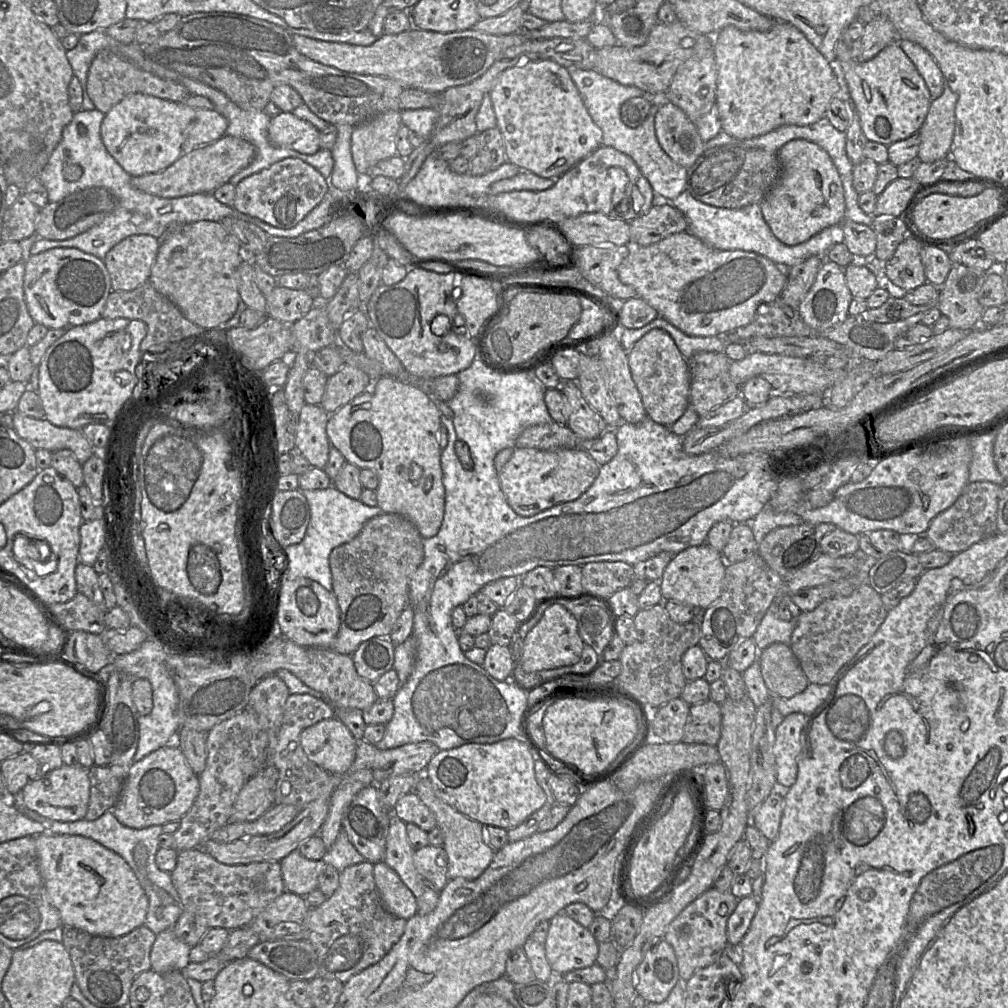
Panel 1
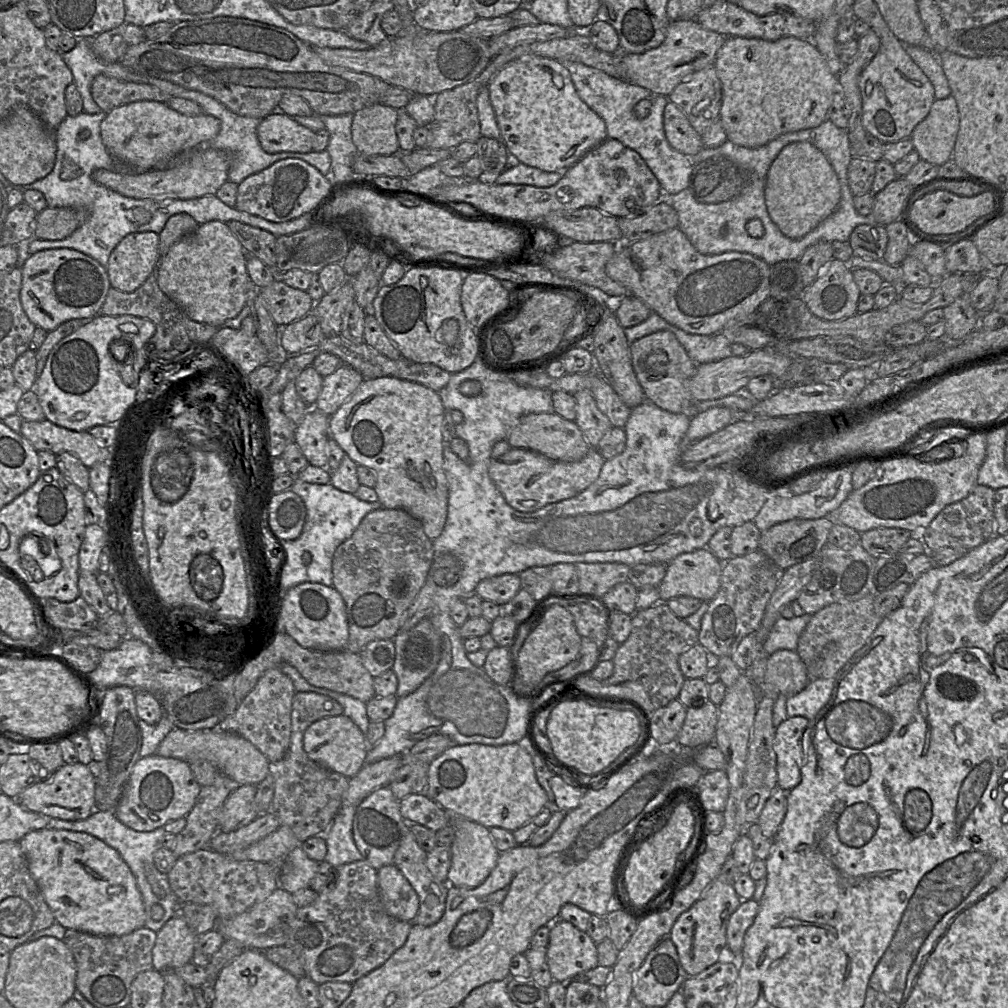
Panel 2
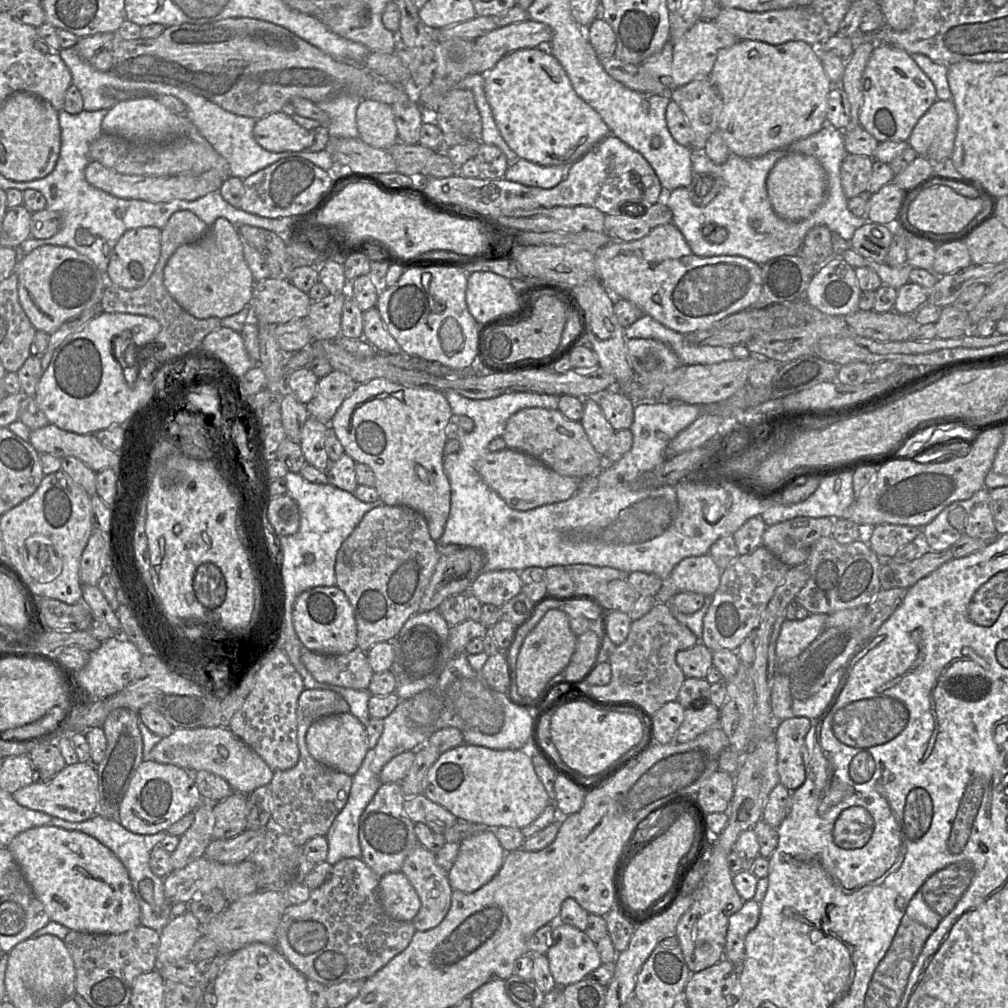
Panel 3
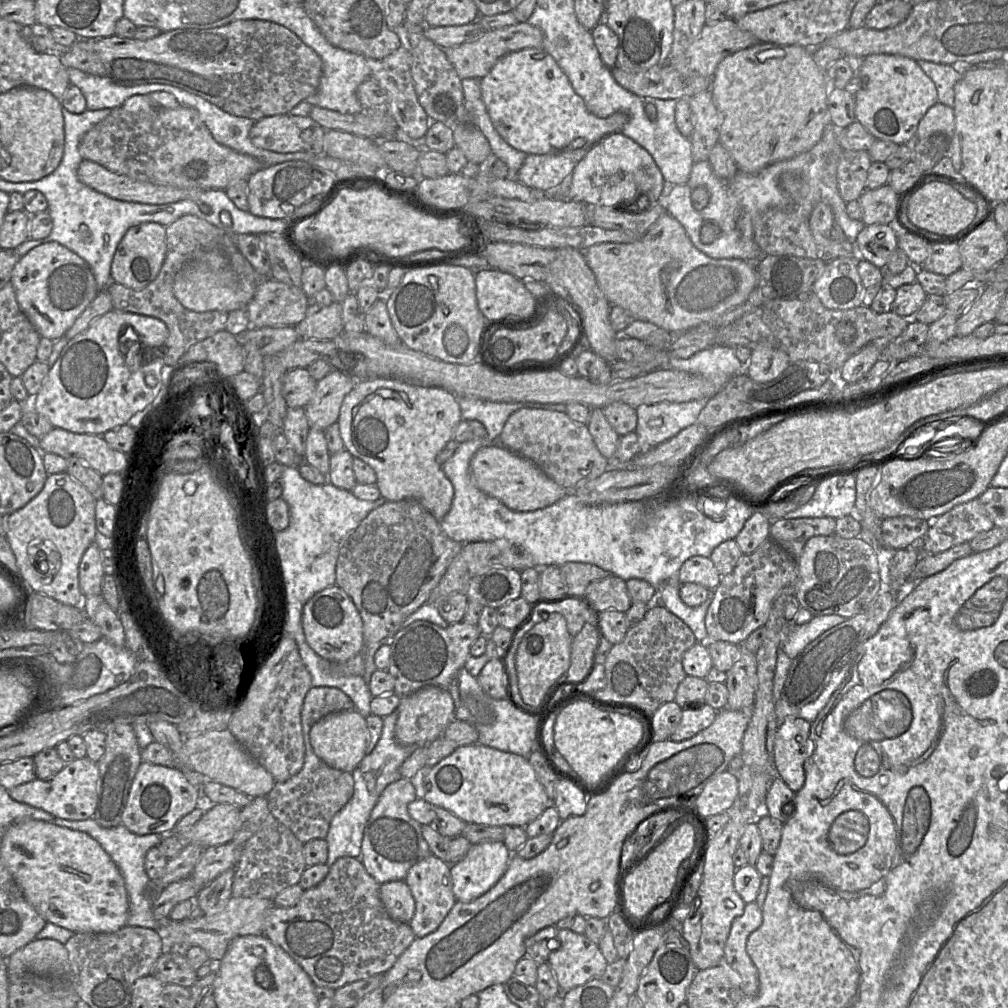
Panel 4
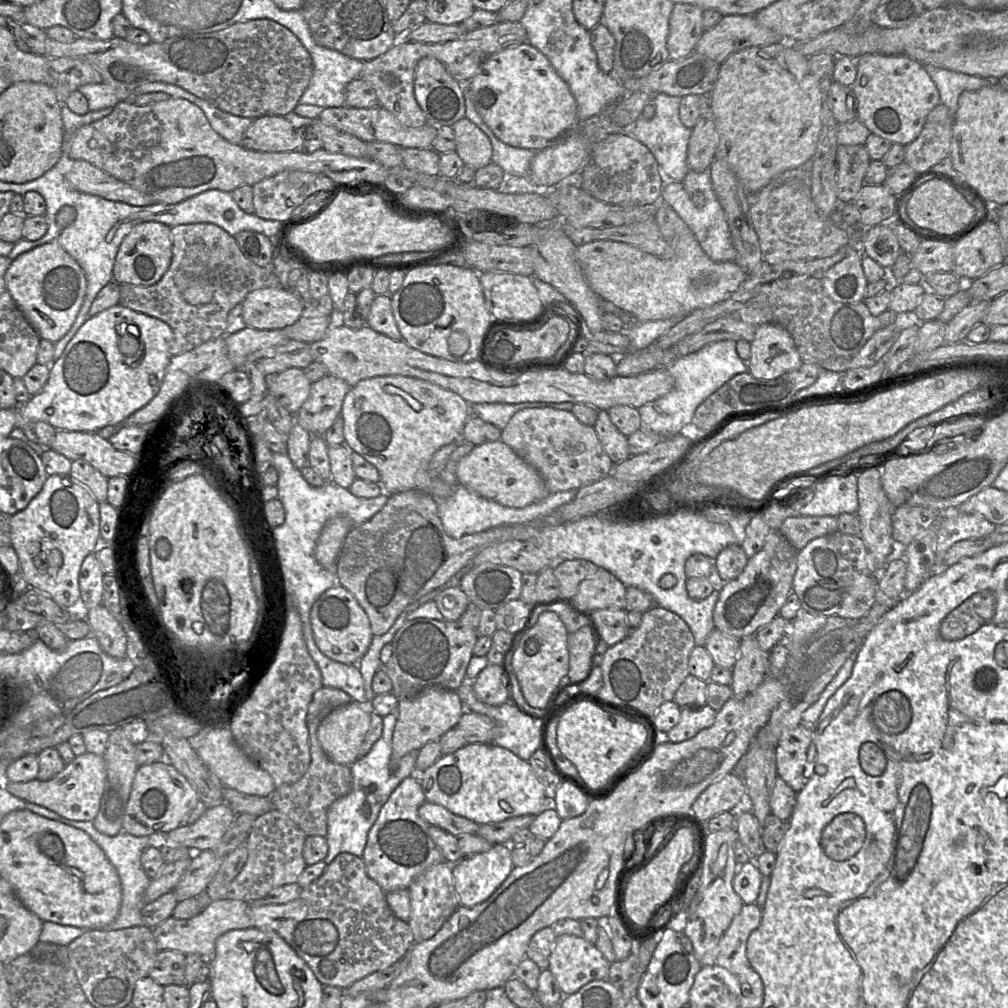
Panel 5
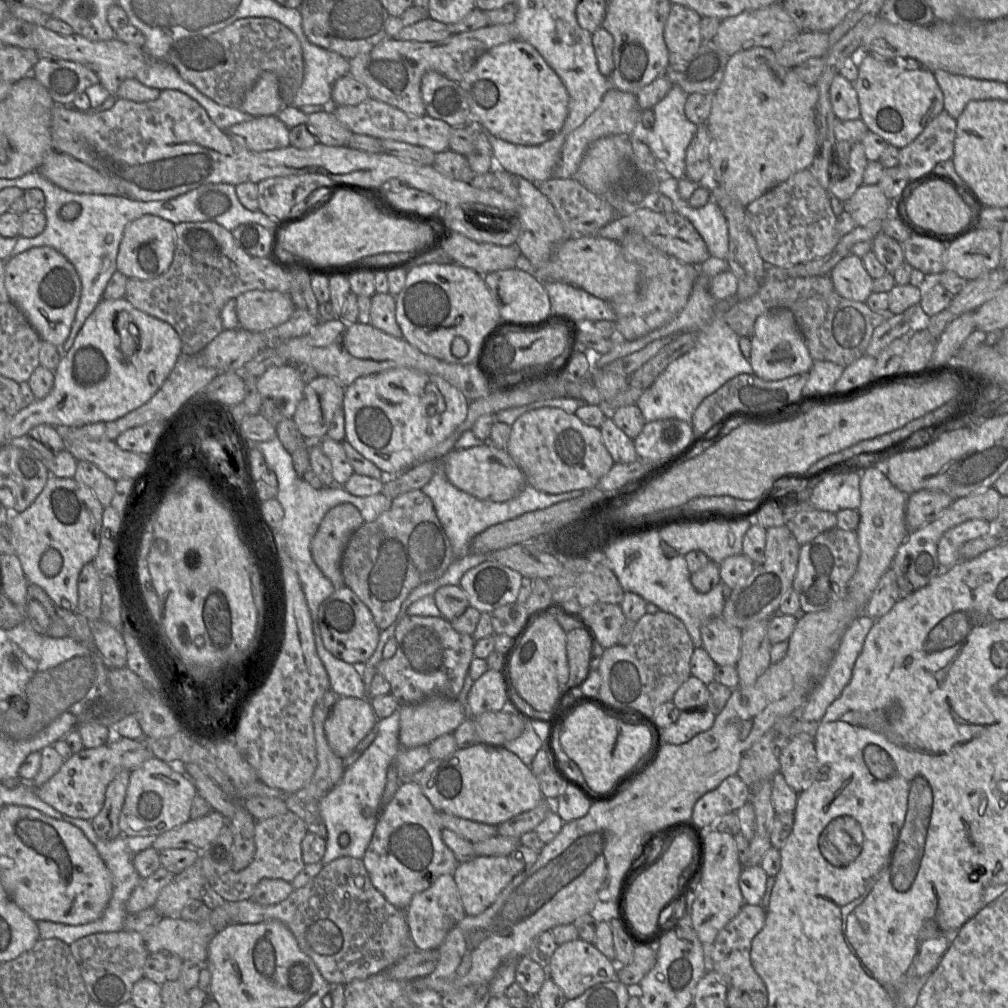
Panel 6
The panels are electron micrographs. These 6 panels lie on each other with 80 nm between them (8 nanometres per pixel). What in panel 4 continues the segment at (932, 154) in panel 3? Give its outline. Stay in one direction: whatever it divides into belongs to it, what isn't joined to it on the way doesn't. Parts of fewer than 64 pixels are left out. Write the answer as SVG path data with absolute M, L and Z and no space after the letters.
M937 102L921 118L914 140L927 139L934 134L944 134L950 139L954 129L954 109L951 106Z

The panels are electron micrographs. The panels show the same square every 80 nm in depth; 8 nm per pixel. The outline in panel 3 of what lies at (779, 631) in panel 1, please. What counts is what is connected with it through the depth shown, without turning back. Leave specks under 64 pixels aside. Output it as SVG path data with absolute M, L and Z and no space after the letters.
M810 614L803 620L785 620L776 643L779 661L796 659L826 630L827 614Z

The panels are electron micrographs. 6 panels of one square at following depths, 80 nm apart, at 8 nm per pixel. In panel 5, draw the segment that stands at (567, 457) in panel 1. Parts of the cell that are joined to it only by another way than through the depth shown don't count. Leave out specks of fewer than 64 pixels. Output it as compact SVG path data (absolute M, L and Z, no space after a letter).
M500 440L475 446L458 463L456 476L467 489L506 507L523 508L550 494L537 471Z

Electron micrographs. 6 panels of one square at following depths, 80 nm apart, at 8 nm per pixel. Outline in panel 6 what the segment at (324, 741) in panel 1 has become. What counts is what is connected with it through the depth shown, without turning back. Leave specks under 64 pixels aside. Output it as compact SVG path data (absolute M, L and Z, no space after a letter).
M340 697L324 724L328 744L338 757L344 759L377 722L369 699Z

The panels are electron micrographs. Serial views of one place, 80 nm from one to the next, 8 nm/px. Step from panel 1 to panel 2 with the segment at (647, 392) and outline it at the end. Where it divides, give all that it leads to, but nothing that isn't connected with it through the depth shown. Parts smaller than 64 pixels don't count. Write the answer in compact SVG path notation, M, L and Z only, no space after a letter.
M657 331L634 341L629 348L632 366L646 401L668 412L685 414L696 401L689 391L689 384L698 364L689 358L674 334Z

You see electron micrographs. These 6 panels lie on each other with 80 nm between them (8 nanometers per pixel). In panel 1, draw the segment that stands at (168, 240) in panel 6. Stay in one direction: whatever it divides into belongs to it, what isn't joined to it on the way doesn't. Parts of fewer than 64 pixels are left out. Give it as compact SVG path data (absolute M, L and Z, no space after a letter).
M131 235L107 252L103 262L112 291L131 291L148 280L160 242L151 235Z

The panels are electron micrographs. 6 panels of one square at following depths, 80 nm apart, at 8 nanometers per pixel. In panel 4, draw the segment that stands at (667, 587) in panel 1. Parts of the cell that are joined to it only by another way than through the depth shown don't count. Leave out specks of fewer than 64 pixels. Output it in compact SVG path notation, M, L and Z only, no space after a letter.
M693 556L687 559L679 571L681 585L696 583L708 590L714 590L720 584L721 578L712 560L703 556Z

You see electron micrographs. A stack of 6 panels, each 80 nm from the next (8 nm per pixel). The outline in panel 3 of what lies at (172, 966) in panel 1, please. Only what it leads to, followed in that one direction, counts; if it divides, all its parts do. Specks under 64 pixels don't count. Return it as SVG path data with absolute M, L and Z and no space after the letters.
M190 911L171 918L159 934L158 966L189 959L192 947L202 936L201 925Z

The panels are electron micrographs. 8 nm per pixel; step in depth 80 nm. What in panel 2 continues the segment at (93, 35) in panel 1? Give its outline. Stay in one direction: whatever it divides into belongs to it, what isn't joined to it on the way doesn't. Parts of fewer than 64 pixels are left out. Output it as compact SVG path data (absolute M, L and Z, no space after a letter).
M79 38L73 49L62 53L62 58L71 70L73 82L81 95L84 112L96 114L102 111L91 95L92 81L99 74L130 82L148 82L148 79L158 79L134 73L117 62L108 63L101 60L93 51L92 39Z

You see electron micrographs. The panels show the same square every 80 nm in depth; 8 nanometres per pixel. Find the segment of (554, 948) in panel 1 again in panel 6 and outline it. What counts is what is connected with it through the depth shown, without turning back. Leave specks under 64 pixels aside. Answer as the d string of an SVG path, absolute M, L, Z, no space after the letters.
M576 939L557 946L550 959L547 973L568 1000L579 997L594 985L615 980L617 970L618 965L615 961L609 960L593 943Z

